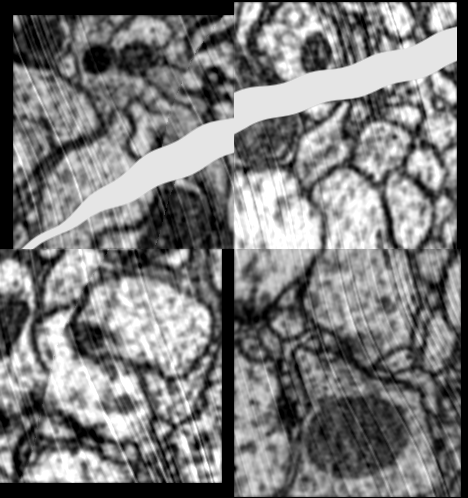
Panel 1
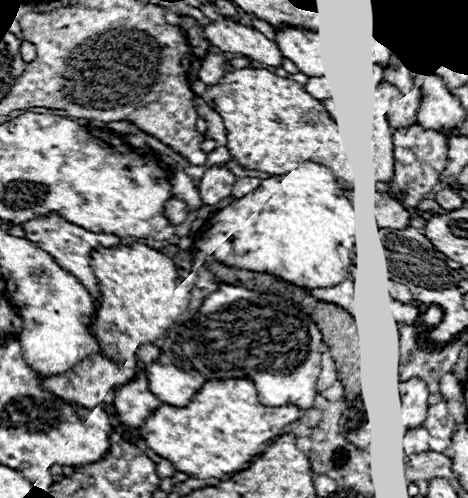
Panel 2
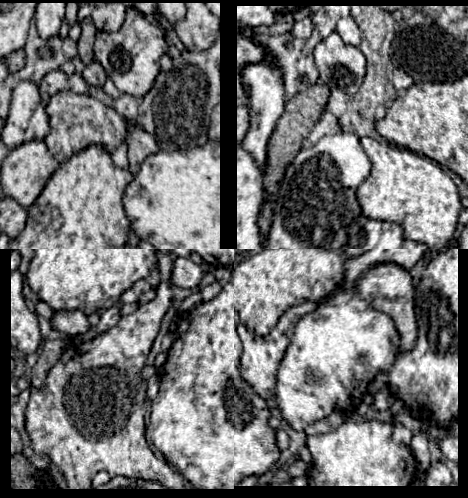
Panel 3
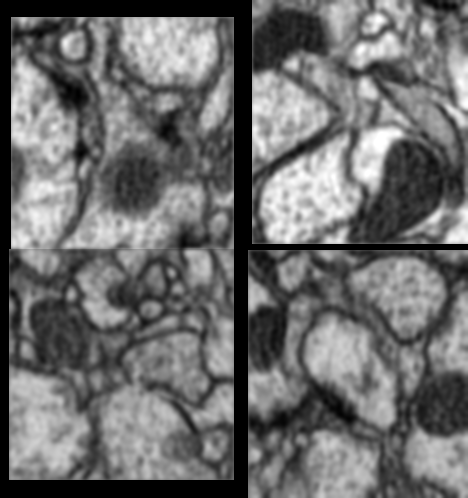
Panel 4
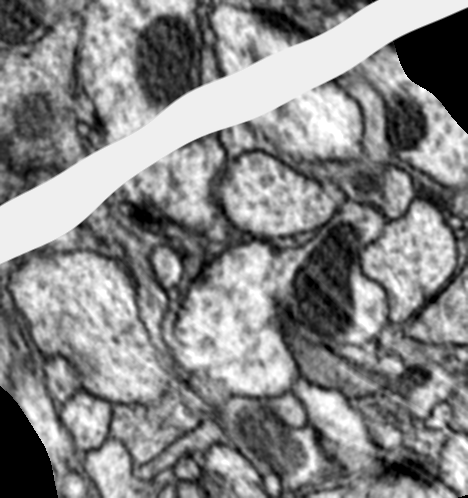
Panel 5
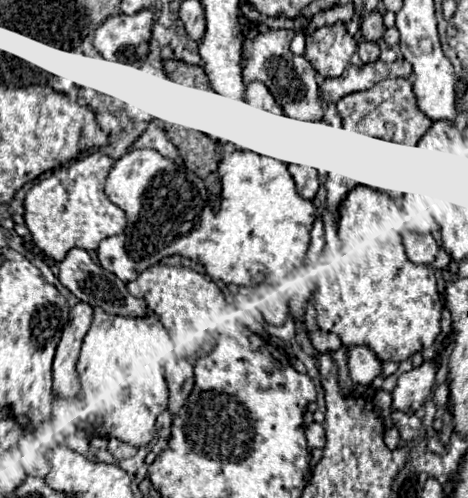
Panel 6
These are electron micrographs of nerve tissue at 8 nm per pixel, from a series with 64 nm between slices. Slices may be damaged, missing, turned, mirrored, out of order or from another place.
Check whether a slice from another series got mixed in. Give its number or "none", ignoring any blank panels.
none

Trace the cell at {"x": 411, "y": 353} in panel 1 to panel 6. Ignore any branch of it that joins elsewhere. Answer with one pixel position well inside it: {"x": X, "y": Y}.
{"x": 363, "y": 366}

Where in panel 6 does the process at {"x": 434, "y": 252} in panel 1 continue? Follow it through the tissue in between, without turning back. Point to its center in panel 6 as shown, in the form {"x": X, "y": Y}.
{"x": 420, "y": 249}

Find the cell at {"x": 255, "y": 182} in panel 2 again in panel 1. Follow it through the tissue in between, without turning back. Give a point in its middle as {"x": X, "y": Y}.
{"x": 291, "y": 297}

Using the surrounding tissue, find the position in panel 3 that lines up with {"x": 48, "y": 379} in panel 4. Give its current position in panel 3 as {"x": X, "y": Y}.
{"x": 168, "y": 158}

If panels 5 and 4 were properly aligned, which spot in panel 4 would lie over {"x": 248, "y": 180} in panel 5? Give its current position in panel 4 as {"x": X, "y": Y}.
{"x": 418, "y": 316}

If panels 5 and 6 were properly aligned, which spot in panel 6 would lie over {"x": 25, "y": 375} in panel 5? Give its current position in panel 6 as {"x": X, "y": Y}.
{"x": 457, "y": 265}

